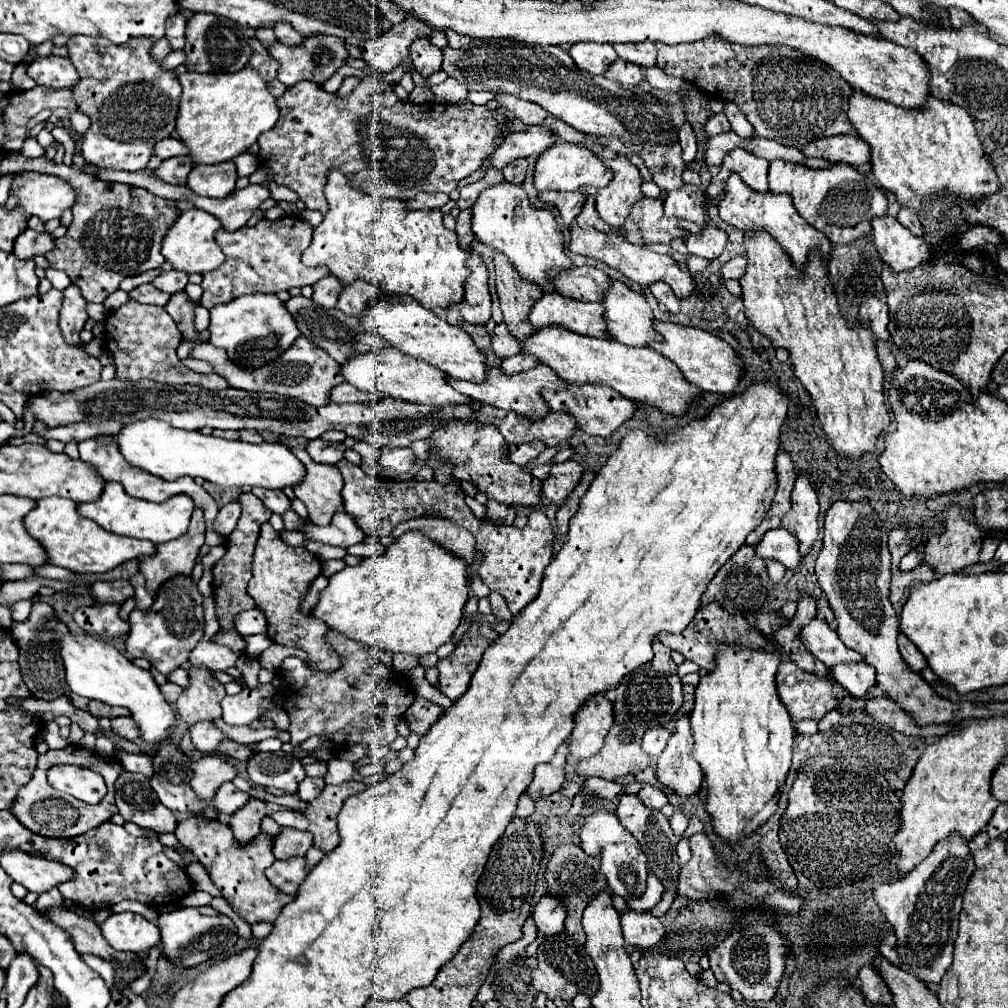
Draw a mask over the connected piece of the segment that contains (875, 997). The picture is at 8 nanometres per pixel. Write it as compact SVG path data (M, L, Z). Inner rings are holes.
M872 964L862 966L858 980L860 980L860 990L862 990L866 1002L892 1004L892 992L888 990L884 978L880 976L880 972L876 972L876 968Z

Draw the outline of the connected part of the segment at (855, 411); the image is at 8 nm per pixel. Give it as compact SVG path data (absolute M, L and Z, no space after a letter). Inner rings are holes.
M766 232L752 234L744 242L744 250L748 256L748 268L746 274L740 278L740 286L746 318L760 334L764 334L772 342L774 348L788 350L794 374L808 390L822 432L832 450L840 458L850 462L860 460L868 452L874 452L876 438L884 428L890 426L890 416L884 406L884 372L876 356L876 344L870 328L862 326L860 322L850 324L848 320L844 320L844 316L840 316L836 294L832 292L832 284L828 284L826 264L814 252L802 272L792 266L784 250Z

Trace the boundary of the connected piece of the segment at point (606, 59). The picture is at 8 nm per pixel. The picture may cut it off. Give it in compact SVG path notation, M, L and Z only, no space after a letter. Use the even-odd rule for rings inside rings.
M576 42L568 50L572 60L580 70L590 74L604 74L606 68L618 58L612 44L598 44L598 42Z

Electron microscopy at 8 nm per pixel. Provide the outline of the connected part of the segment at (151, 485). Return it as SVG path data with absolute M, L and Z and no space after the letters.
M94 436L94 438L88 438L88 440L82 440L82 442L78 444L78 450L80 450L80 460L94 464L94 466L98 468L98 472L102 474L104 480L120 482L120 484L124 486L124 490L126 490L128 496L144 498L144 500L150 500L150 502L164 502L164 500L168 500L168 498L174 496L174 494L188 494L188 496L192 496L192 500L196 502L196 506L202 508L202 512L204 512L204 520L206 520L206 546L218 546L218 544L224 544L226 538L220 536L220 534L216 534L216 532L212 530L212 520L216 518L218 504L216 504L214 498L212 498L202 486L198 486L192 478L184 476L184 478L174 480L174 482L160 480L158 476L152 476L152 474L144 472L142 468L136 468L136 466L128 464L128 462L124 460L124 456L120 456L120 448L118 448L116 444L98 444L98 442L96 442L96 436Z

